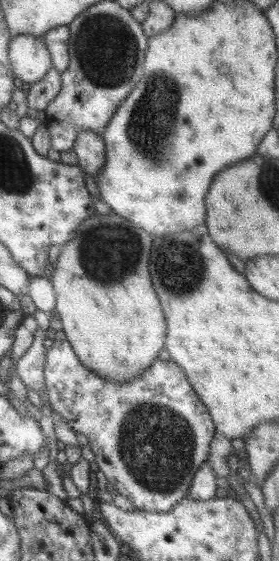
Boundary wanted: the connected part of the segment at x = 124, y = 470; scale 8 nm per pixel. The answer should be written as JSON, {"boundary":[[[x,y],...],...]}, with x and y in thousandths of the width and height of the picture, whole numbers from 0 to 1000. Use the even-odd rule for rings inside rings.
{"boundary":[[[219,590],[201,592],[186,615],[165,624],[158,701],[183,733],[208,736],[258,766],[315,781],[337,820],[387,863],[419,873],[419,881],[452,884],[495,909],[602,913],[631,895],[670,884],[695,843],[738,822],[746,791],[774,774],[738,724],[703,706],[659,661],[627,645],[559,636],[509,665],[495,665],[466,679],[394,679],[287,647]]]}

